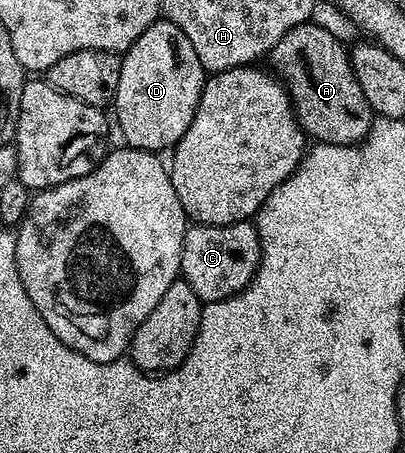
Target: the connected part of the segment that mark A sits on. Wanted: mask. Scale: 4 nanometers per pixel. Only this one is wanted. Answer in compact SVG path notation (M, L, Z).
M307 23L298 25L276 43L268 54L269 68L280 78L294 102L294 113L307 138L324 145L357 145L366 140L370 124L376 119L368 99L364 99L364 91L360 91L360 83L354 77L354 68L350 65L347 46L337 41L324 27Z

